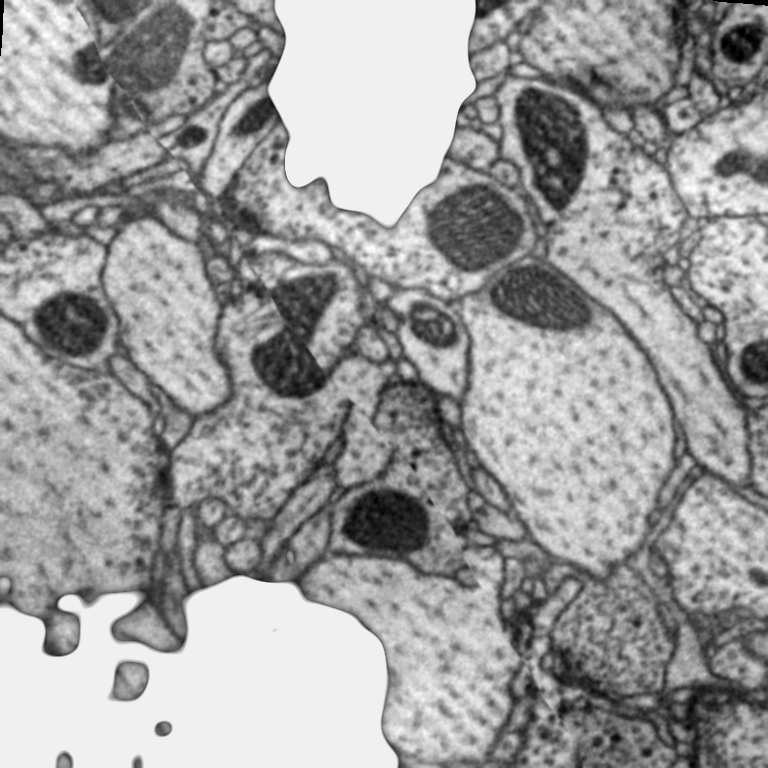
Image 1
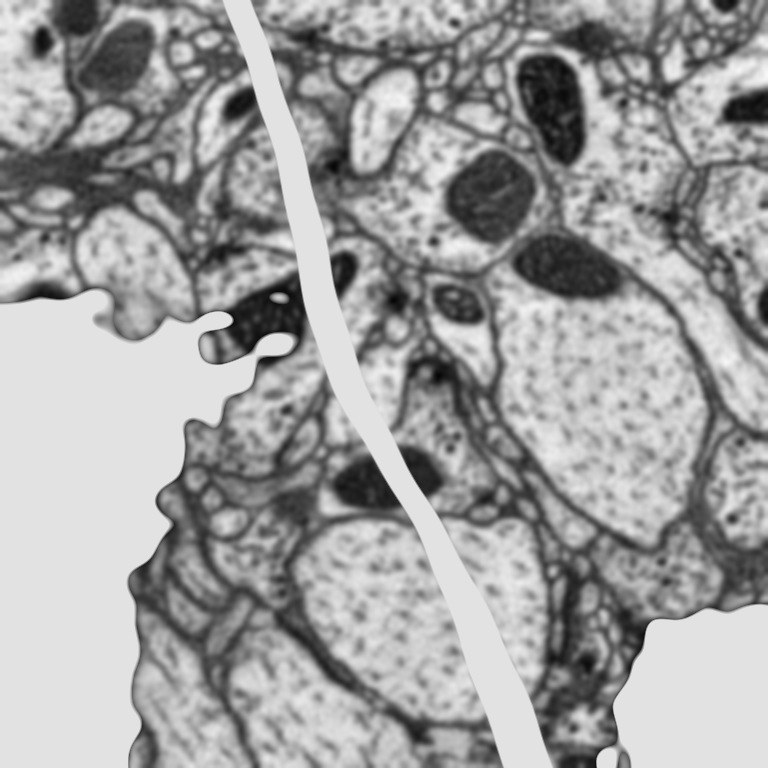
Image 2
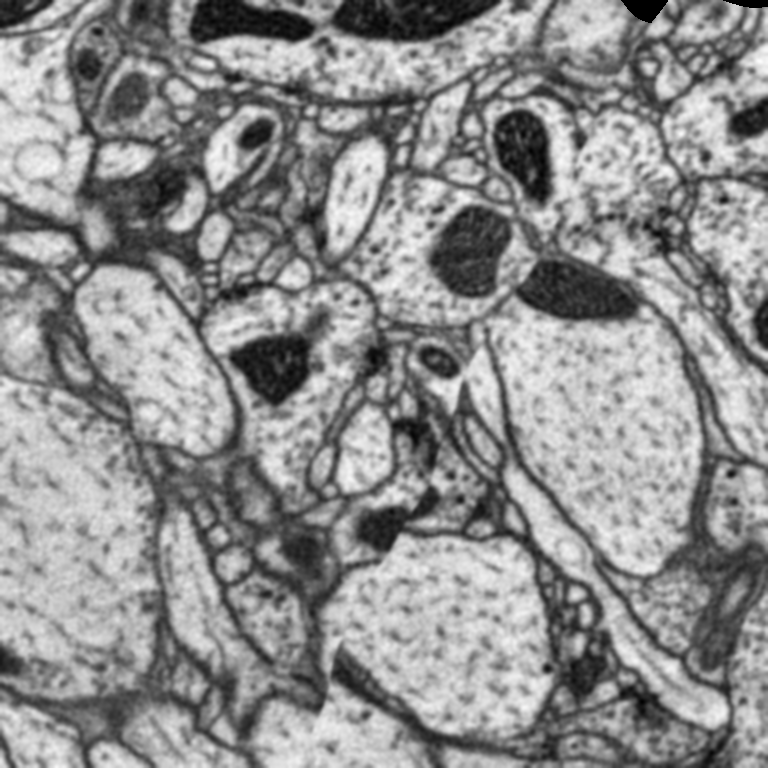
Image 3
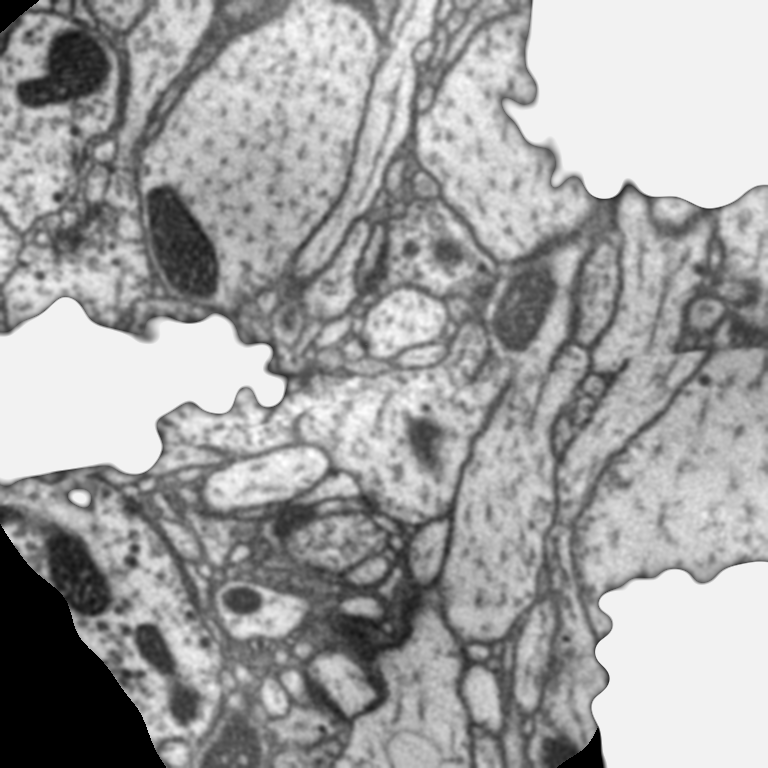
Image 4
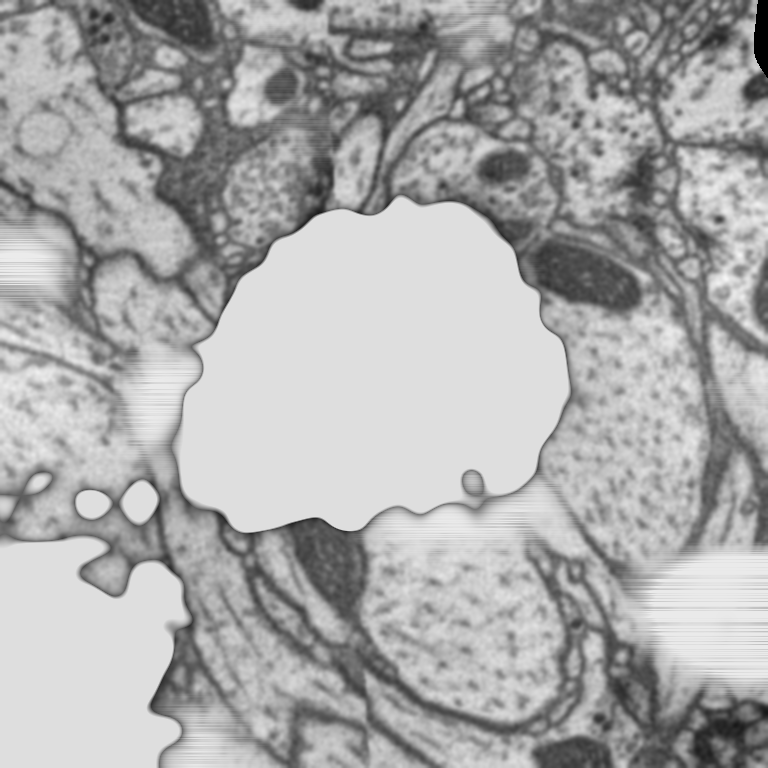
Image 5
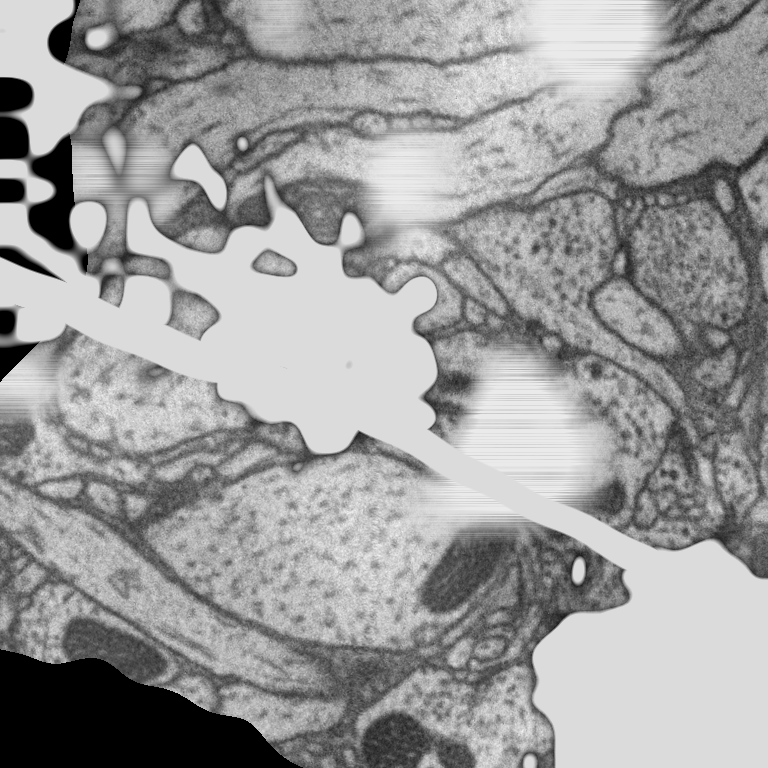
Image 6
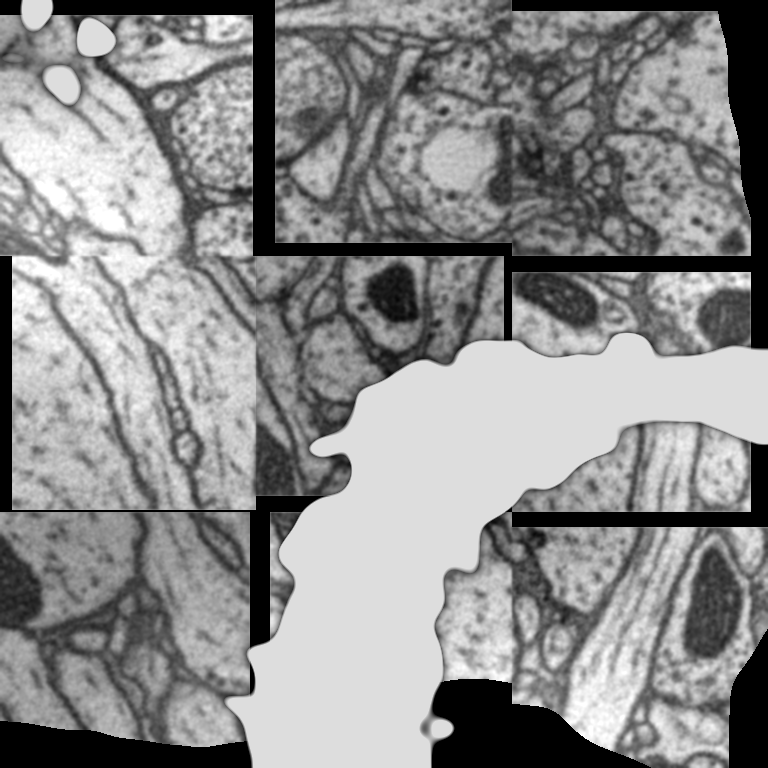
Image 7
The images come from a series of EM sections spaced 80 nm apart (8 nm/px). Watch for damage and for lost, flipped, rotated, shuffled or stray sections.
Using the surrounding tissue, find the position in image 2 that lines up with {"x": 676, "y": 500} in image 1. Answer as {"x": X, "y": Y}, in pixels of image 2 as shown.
{"x": 710, "y": 449}

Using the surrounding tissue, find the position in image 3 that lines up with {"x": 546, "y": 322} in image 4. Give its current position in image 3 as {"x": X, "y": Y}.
{"x": 280, "y": 569}

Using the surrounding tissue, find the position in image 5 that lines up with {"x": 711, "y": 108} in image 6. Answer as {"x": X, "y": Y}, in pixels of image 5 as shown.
{"x": 115, "y": 202}

